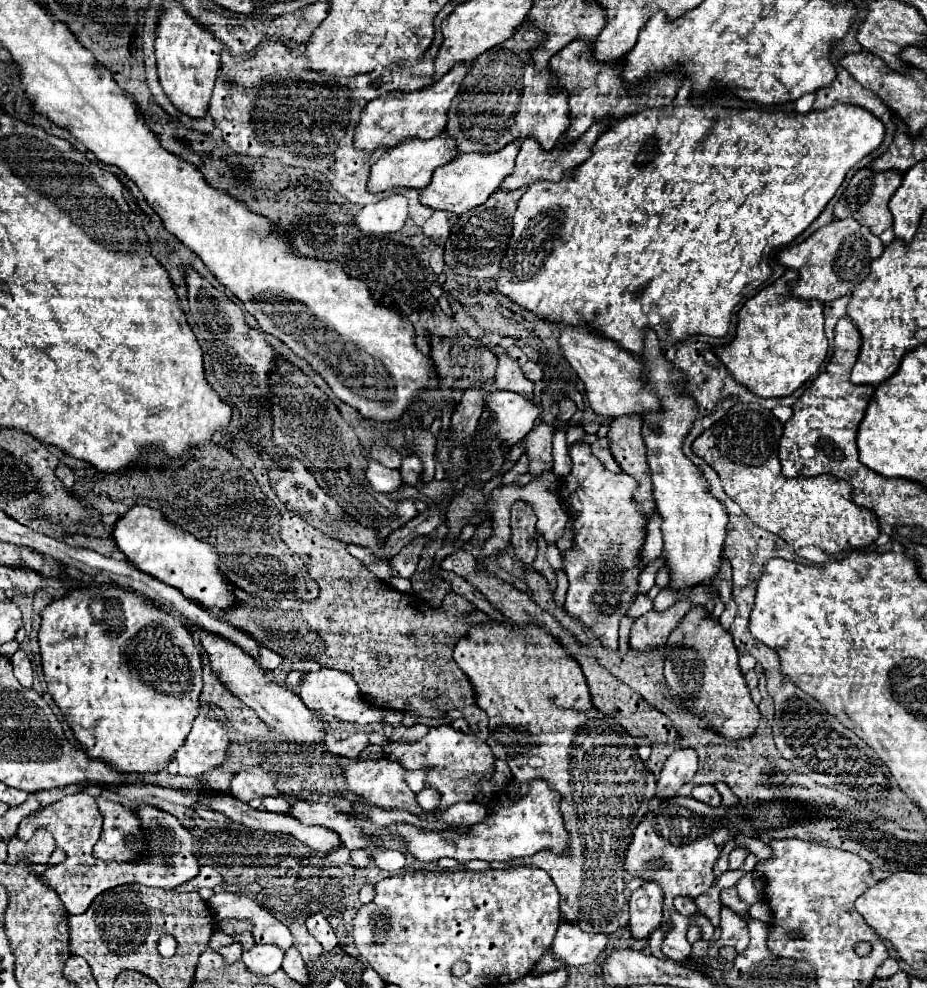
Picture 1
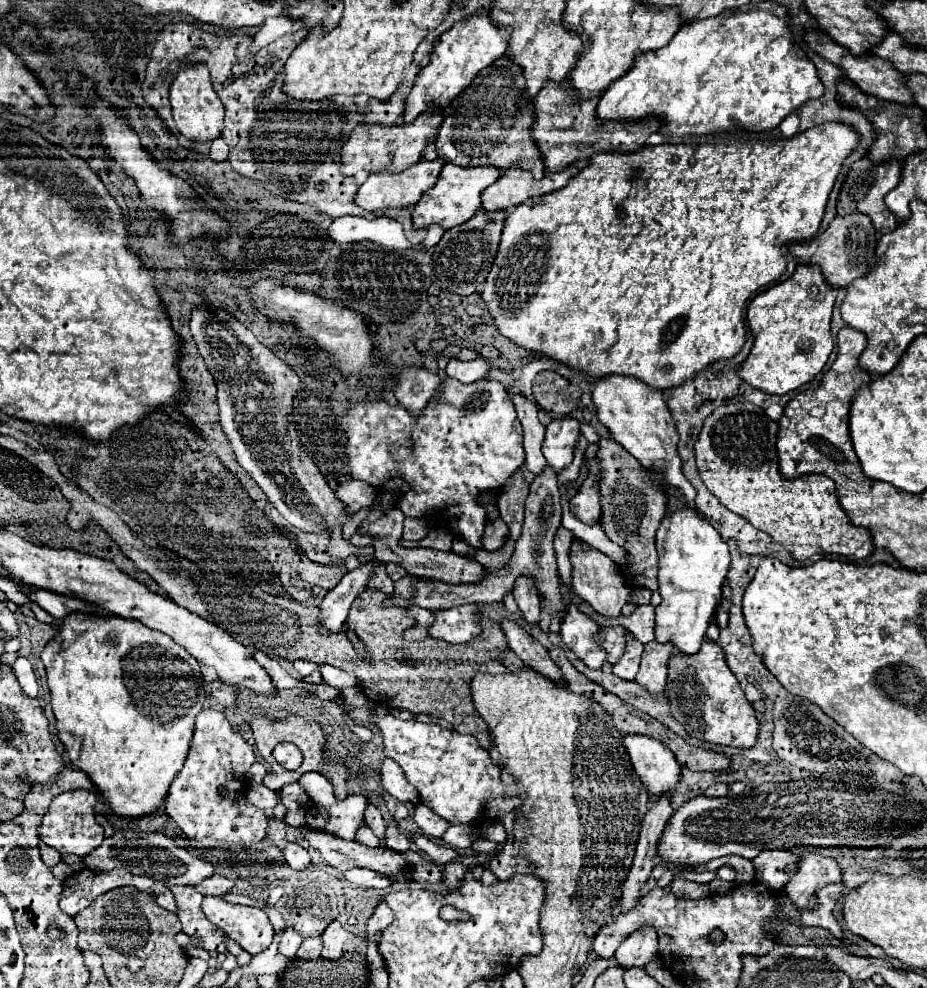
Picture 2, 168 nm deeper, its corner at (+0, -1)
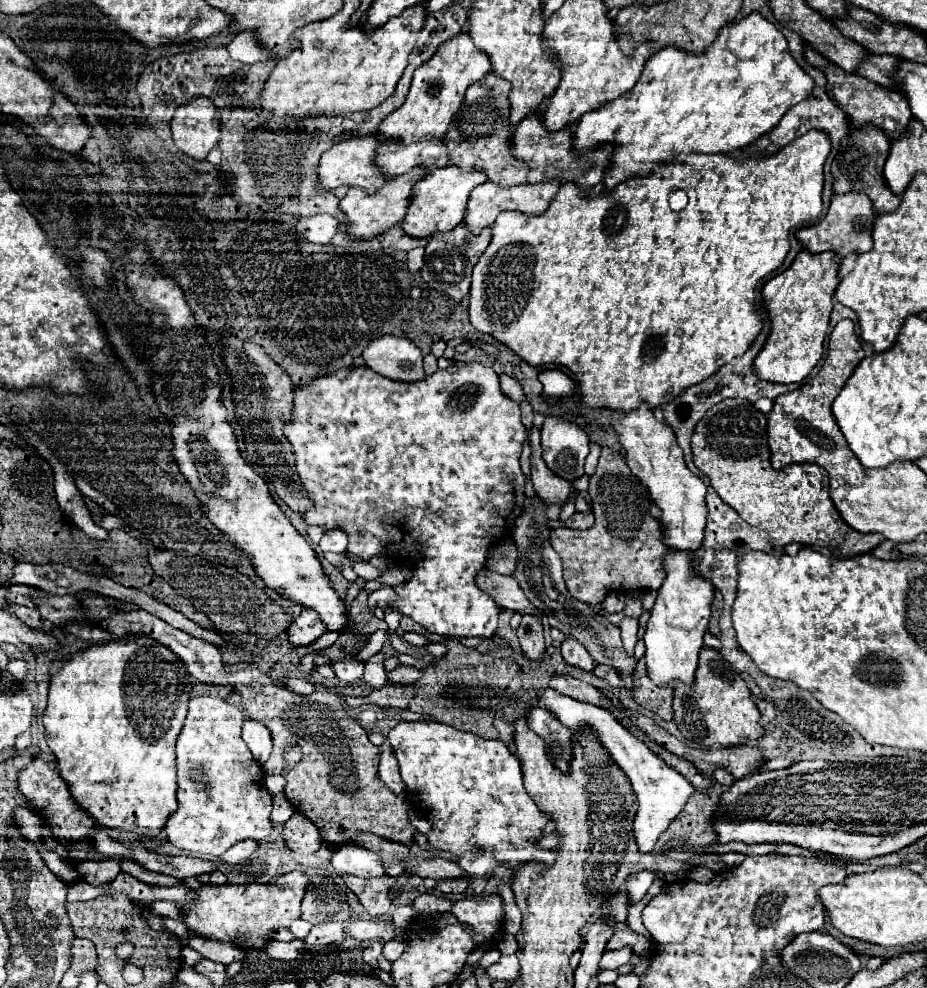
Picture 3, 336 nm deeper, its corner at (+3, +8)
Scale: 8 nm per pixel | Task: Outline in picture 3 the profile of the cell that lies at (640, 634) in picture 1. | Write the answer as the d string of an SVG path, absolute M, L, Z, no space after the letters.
M638 659L636 673L632 675L634 689L632 699L640 703L644 709L658 713L662 719L672 719L672 689L664 689L660 685L652 685L648 671L644 669L644 659Z

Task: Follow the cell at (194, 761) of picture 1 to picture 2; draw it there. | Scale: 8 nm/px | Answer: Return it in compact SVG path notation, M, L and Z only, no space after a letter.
M205 708L197 714L185 766L171 784L165 802L165 814L175 820L185 838L197 840L197 848L249 848L267 836L267 814L243 800L247 790L245 776L253 762L253 746L233 730L223 712Z

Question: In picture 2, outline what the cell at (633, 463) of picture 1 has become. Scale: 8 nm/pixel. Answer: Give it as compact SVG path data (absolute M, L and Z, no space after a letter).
M601 438L599 442L599 460L601 460L601 528L607 538L619 544L627 552L627 562L619 566L629 588L649 588L657 592L657 552L655 552L655 534L661 526L661 520L667 516L667 496L655 482L651 482L647 470L631 456L625 454L615 440Z

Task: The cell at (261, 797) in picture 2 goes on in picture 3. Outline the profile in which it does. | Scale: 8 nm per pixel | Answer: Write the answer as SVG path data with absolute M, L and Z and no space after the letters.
M282 793L272 795L272 805L274 805L272 821L276 821L276 823L286 823L294 815L294 807L290 805L290 801Z

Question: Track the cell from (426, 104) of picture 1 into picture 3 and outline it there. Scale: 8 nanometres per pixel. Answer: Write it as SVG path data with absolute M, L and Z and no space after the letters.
M378 133L374 135L358 135L358 137L350 137L344 143L334 145L332 149L328 149L318 165L318 179L320 179L320 189L336 189L340 185L344 187L362 187L366 193L376 193L376 189L380 189L386 181L386 175L382 173L382 169L376 165L376 151L380 145L392 145L398 139L380 139Z

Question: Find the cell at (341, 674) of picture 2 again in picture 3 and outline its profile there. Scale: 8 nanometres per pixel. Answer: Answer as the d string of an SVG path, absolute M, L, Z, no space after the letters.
M350 657L350 661L348 659L330 661L330 667L336 673L336 677L340 681L346 681L346 683L360 681L362 679L362 673L364 673L364 663L362 661L356 661L354 657Z

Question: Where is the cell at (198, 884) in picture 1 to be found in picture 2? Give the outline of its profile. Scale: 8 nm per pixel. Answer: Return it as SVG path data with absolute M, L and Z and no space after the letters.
M213 874L211 878L207 878L207 880L203 880L201 884L197 884L195 888L197 888L203 896L209 896L209 894L211 894L211 896L223 896L223 894L227 894L233 886L235 886L235 884L229 882L227 878Z

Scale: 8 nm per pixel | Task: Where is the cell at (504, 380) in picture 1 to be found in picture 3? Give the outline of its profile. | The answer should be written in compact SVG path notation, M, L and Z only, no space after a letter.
M534 425L530 427L528 441L530 441L530 449L532 449L532 483L534 483L536 493L548 503L566 503L566 499L574 487L568 481L556 477L548 469L548 465L544 465L538 427L534 427Z

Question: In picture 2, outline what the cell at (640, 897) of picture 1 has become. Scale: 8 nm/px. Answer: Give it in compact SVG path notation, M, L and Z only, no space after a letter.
M643 928L639 932L633 932L615 952L615 960L623 968L633 966L645 966L651 960L657 960L657 936L655 930Z

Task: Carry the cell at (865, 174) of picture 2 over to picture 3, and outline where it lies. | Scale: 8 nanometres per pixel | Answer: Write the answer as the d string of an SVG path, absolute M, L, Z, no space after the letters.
M864 125L862 129L852 127L848 137L844 137L844 141L840 143L838 155L832 163L832 175L834 175L834 193L844 195L844 193L864 193L870 197L876 213L890 213L900 205L900 199L888 189L886 181L884 181L884 163L886 157L890 153L890 141L884 135L884 131L876 129L874 125Z

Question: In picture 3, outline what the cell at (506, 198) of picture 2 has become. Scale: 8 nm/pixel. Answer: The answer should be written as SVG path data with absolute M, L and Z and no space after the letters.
M486 181L484 185L478 185L472 193L470 193L470 199L468 199L468 211L466 211L466 217L464 217L464 223L466 227L476 235L480 233L484 227L492 225L498 217L500 211L522 211L522 213L544 213L548 209L548 205L552 203L554 195L558 191L558 185L556 181L544 181L544 183L524 183L524 185L514 185L514 187L508 187L504 189L502 185L496 185L492 181Z

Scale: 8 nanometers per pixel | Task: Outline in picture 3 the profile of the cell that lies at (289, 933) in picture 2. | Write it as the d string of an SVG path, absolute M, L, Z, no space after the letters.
M296 919L296 921L290 925L290 931L292 931L292 935L294 935L296 939L304 939L310 929L312 929L312 925L306 923L306 921L302 921L302 919Z

